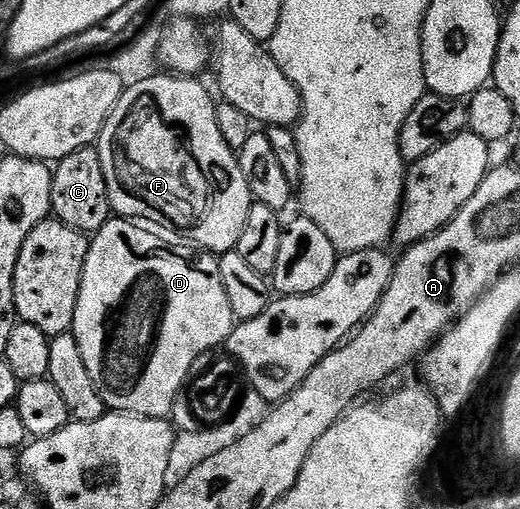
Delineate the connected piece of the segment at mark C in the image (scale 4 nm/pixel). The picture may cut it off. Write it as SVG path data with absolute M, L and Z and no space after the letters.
M97 147L81 148L57 161L52 172L52 194L50 206L53 215L77 232L93 234L112 219L112 209L108 198L108 186L104 170L100 166Z

